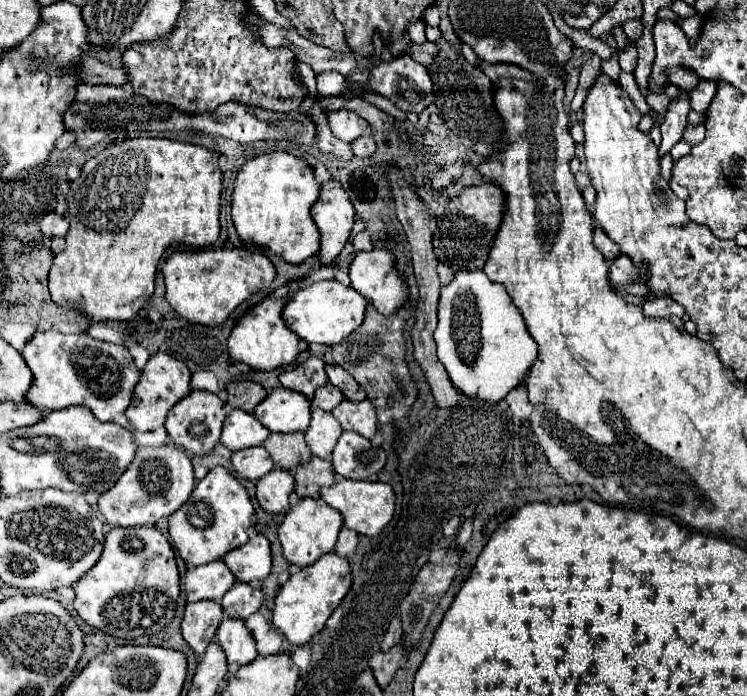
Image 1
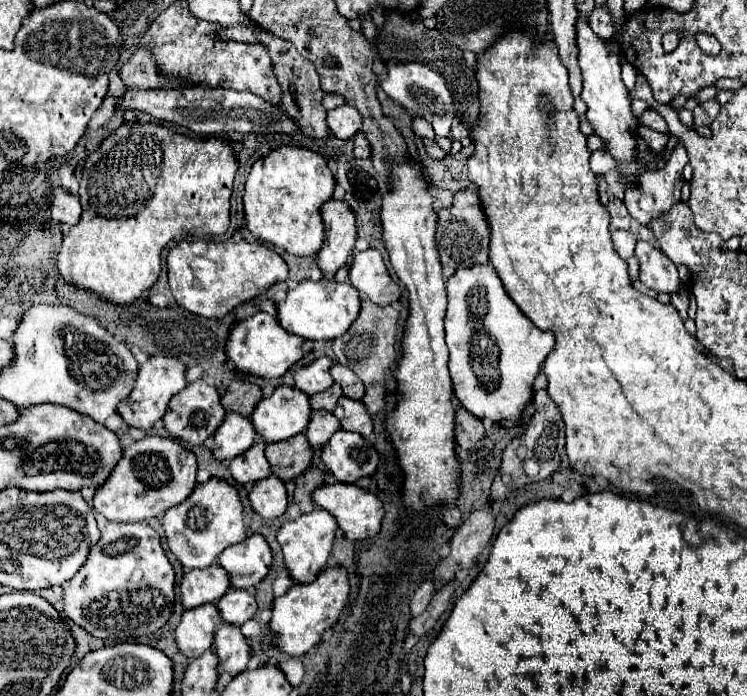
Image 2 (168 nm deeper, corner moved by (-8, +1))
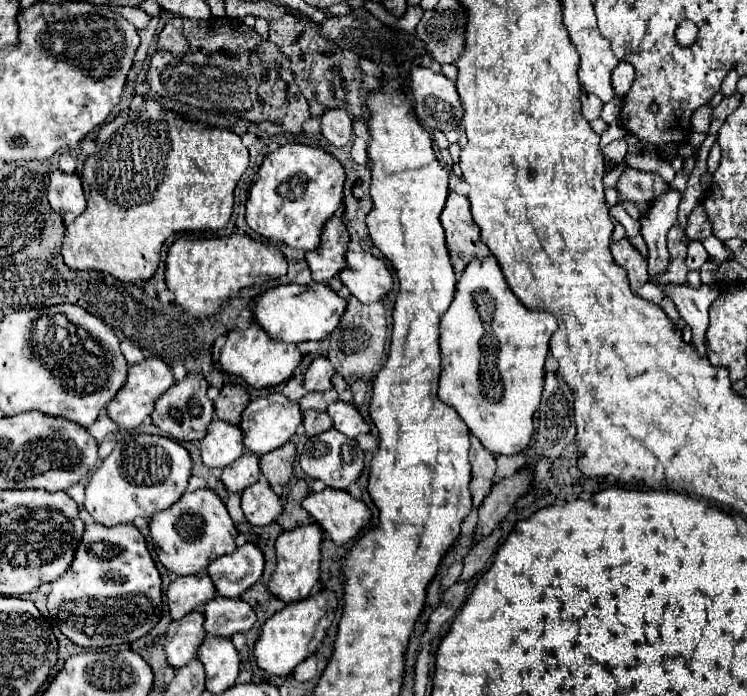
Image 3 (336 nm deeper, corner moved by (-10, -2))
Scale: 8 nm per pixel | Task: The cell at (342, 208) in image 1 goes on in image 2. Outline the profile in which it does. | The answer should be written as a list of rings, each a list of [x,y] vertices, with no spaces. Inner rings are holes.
[[[335,199],[321,207],[321,215],[325,223],[325,243],[317,253],[317,267],[333,275],[349,263],[357,237],[355,215],[347,203]]]

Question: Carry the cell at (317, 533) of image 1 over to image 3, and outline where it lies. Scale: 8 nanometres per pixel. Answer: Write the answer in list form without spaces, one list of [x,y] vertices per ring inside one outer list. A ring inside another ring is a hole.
[[[311,522],[307,526],[299,526],[293,530],[285,530],[277,542],[277,570],[269,582],[269,590],[279,596],[285,602],[297,602],[309,596],[311,588],[319,580],[319,562],[321,562],[321,542],[323,542],[323,530],[317,522]]]

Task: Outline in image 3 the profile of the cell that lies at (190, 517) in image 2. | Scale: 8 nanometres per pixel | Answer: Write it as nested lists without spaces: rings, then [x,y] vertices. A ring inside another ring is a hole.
[[[211,488],[197,492],[185,492],[171,508],[157,512],[149,524],[153,542],[161,548],[159,560],[163,566],[179,576],[197,574],[209,566],[215,558],[235,552],[237,526],[233,524],[225,502]]]

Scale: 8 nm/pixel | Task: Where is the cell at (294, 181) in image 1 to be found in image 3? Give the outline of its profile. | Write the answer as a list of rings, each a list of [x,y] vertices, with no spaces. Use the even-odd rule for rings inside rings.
[[[285,144],[277,152],[267,154],[255,174],[245,220],[251,230],[269,242],[283,242],[291,248],[311,252],[321,242],[323,224],[343,200],[343,182],[345,170],[331,154],[305,144]]]

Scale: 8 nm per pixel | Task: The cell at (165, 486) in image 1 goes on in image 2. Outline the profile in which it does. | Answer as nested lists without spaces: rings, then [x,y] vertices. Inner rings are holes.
[[[145,435],[129,447],[123,447],[121,461],[113,467],[109,481],[95,489],[93,509],[107,521],[147,521],[183,503],[195,489],[195,455],[169,437]]]

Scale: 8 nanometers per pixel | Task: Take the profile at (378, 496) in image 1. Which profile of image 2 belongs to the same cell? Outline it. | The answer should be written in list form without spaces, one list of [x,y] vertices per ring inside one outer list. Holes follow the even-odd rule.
[[[333,483],[333,485],[323,485],[323,487],[315,489],[313,491],[313,503],[319,509],[329,511],[335,517],[337,527],[351,541],[377,535],[379,529],[381,529],[381,519],[385,515],[385,509],[383,509],[381,501],[373,493],[369,493],[369,491],[365,491],[357,485],[349,485],[349,483]]]

